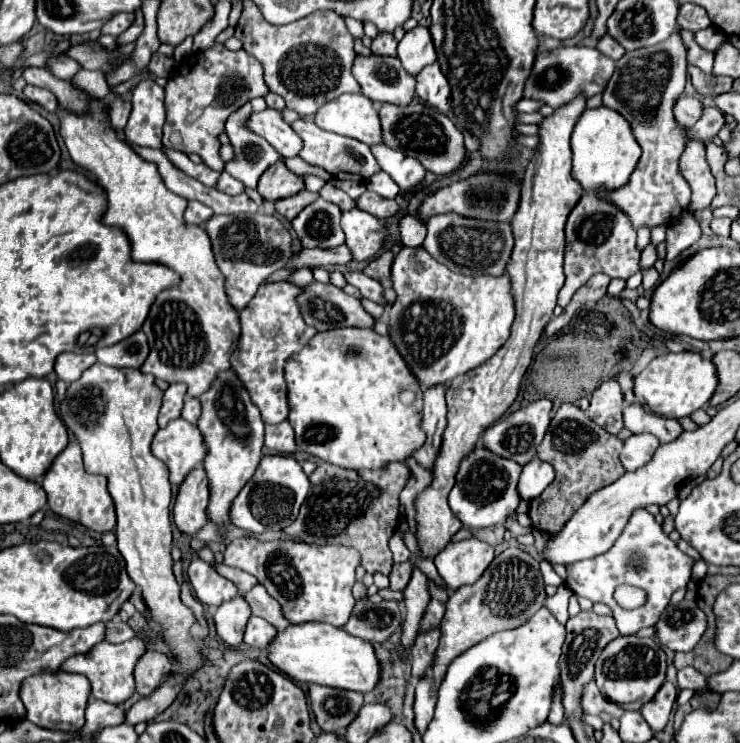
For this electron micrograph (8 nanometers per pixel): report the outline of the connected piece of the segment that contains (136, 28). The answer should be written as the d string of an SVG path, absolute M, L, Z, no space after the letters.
M138 10L134 24L132 24L122 36L118 36L116 44L118 44L118 46L124 46L124 44L130 44L130 42L136 42L136 38L142 34L142 28L144 28L144 18L142 18L142 12Z

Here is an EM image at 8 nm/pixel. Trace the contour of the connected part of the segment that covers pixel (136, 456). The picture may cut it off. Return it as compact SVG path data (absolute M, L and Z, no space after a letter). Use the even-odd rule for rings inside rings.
M96 362L74 380L74 384L68 384L66 398L60 404L62 422L80 442L86 472L108 478L108 492L114 498L118 516L118 550L126 560L128 576L138 586L150 616L162 626L162 634L178 658L172 678L166 680L158 692L138 700L130 710L126 710L124 722L130 726L150 722L164 712L176 698L184 676L192 674L206 660L200 644L190 636L190 626L196 618L190 608L180 602L180 586L172 574L172 486L168 482L168 468L152 454L150 446L158 430L156 416L162 396L164 392L154 384L154 376L136 368L114 368Z

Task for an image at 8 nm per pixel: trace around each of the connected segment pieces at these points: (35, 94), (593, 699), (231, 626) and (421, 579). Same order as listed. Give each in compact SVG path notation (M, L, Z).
M28 84L28 86L24 88L24 94L26 94L28 100L44 106L48 112L56 112L56 110L58 110L58 100L56 100L56 96L54 96L50 90L46 90L46 88L38 88L38 86L30 86L30 84Z
M590 682L590 684L586 686L584 696L582 696L582 706L584 706L584 710L586 710L588 714L594 714L594 716L606 712L606 714L610 714L612 718L620 718L620 716L624 714L624 710L618 708L618 704L610 704L610 700L606 700L606 698L600 694L596 682Z
M240 594L234 600L220 604L214 614L214 622L216 622L216 630L218 630L220 638L230 646L240 646L244 628L246 628L246 620L250 620L250 616L252 616L250 606L246 604L244 596L240 596Z
M414 568L412 580L404 590L404 606L406 606L406 622L404 622L404 632L402 632L402 644L404 648L410 648L416 634L418 634L418 622L422 614L426 612L426 604L430 602L428 586L426 586L426 576Z

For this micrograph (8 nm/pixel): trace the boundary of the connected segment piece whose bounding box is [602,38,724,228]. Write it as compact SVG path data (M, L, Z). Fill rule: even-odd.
M666 38L658 46L626 52L616 62L616 72L604 92L604 106L616 110L628 120L628 124L632 124L630 128L642 148L640 162L630 176L630 184L620 190L602 194L602 198L612 200L622 212L630 216L634 228L640 224L646 224L650 228L656 224L670 224L688 208L690 186L678 172L682 148L686 148L686 140L702 140L704 144L714 140L724 122L722 112L714 108L714 118L702 118L698 124L694 124L694 128L682 128L676 124L672 108L686 86L688 48L684 42L674 40L680 38Z

